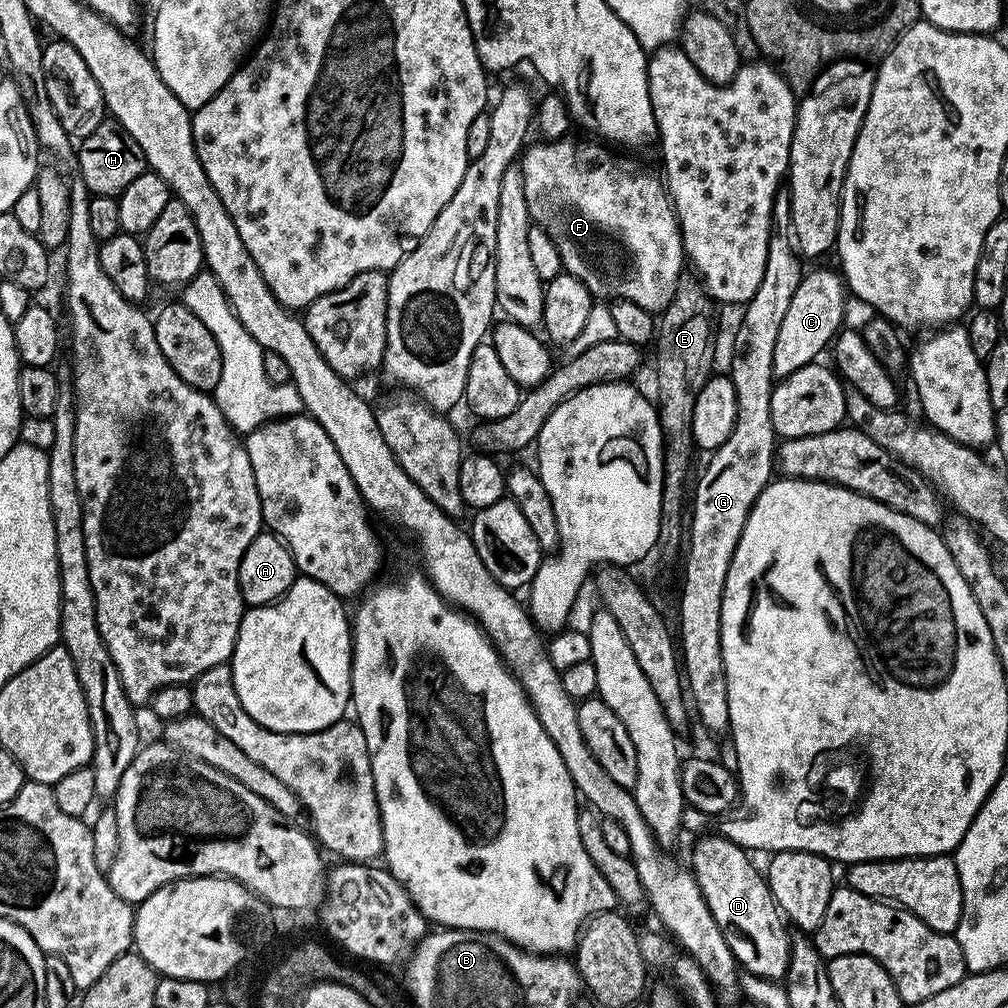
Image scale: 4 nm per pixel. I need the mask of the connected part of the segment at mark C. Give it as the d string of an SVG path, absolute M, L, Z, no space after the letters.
M816 268L800 281L794 298L786 309L786 318L782 318L782 327L778 329L778 339L774 342L774 377L783 378L802 370L802 366L819 361L820 351L827 349L841 331L844 320L844 296L846 285L839 271L828 268Z

